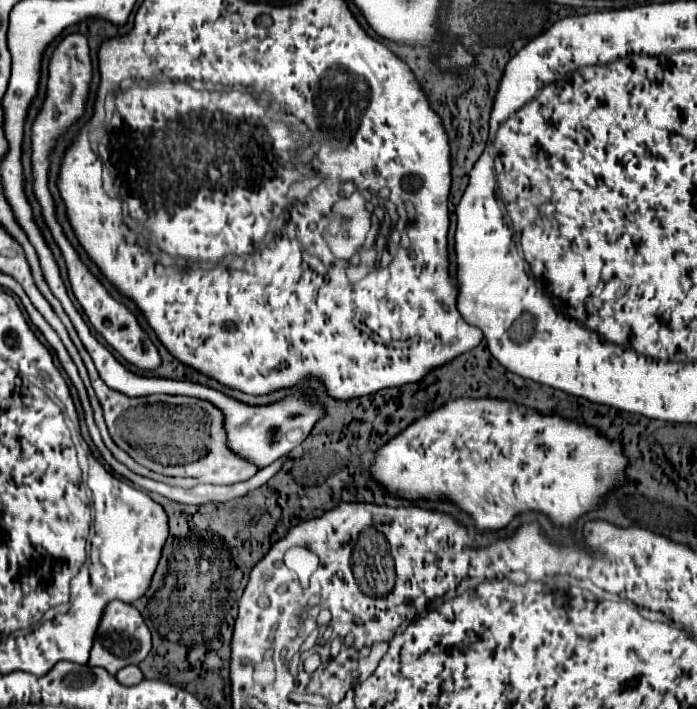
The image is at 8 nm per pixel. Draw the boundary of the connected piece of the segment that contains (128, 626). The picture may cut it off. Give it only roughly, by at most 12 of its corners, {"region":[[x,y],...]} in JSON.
{"region":[[109,602],[89,666],[139,664],[151,632],[125,602]]}

